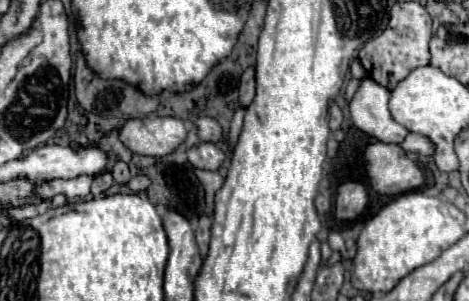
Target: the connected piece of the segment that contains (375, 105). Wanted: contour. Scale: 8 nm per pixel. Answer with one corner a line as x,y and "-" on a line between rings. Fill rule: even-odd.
364,77
350,101
352,123
382,143
402,143
408,135
408,129
390,117
388,99
390,91
386,87
378,85
370,77

